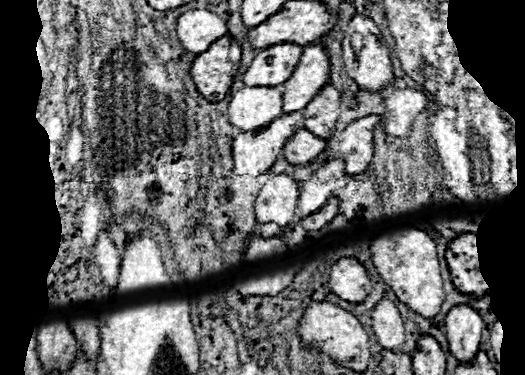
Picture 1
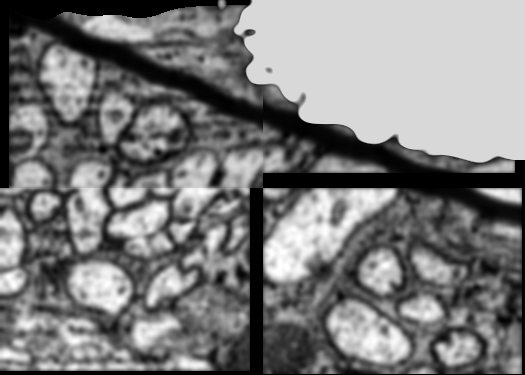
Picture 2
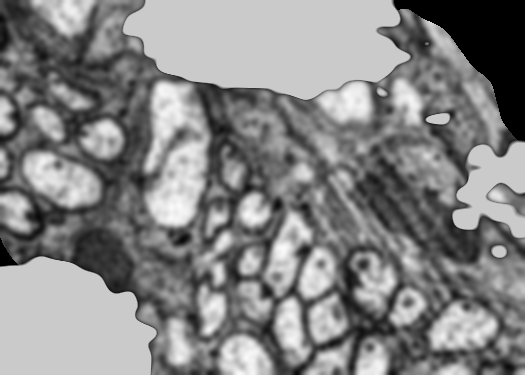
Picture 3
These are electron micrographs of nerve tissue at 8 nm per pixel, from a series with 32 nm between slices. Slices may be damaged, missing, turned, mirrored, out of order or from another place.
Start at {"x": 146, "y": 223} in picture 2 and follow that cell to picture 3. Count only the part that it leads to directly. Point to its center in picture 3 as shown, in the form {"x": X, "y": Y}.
{"x": 287, "y": 325}

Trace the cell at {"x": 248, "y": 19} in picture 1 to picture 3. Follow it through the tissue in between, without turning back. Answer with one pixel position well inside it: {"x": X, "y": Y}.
{"x": 373, "y": 362}

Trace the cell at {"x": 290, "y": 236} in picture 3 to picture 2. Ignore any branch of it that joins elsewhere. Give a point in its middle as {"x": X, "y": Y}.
{"x": 236, "y": 173}

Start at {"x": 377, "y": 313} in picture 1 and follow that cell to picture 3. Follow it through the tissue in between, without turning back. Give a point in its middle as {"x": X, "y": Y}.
{"x": 49, "y": 122}

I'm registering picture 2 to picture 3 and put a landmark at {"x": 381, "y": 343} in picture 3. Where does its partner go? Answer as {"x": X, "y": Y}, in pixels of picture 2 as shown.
{"x": 99, "y": 165}

